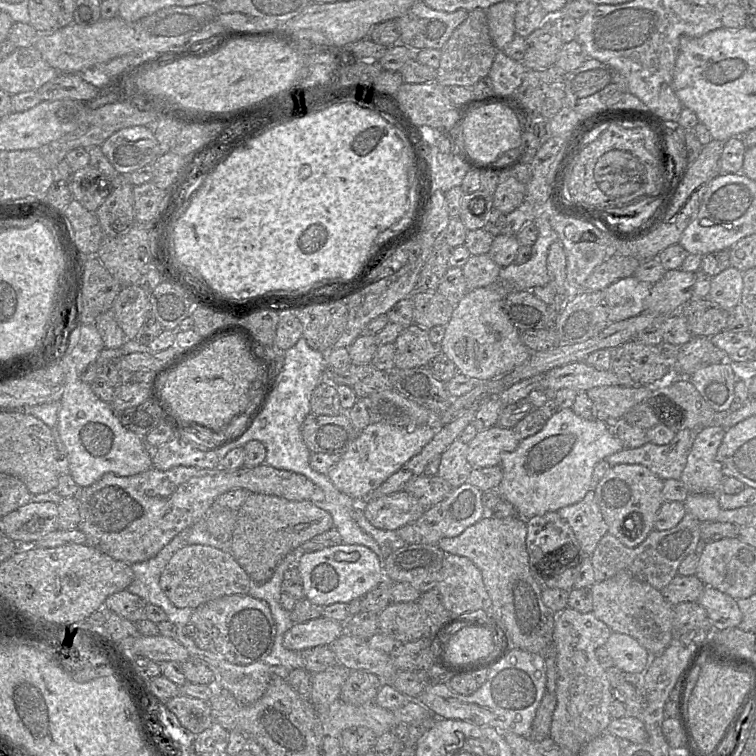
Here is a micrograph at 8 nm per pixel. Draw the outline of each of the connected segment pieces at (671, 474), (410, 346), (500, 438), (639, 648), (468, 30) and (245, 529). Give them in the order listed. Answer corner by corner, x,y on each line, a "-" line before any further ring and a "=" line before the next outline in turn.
688,429
676,432
674,439
666,445
656,445
646,443
639,448
623,449
606,458
611,467
618,464
639,464
647,467
662,480
681,478
682,472
686,466
687,458
694,443
695,434
=
416,323
406,327
396,338
394,345
396,369
427,366
441,352
441,346
430,340
428,329
=
492,426
479,431
468,443
467,459
474,468
498,466
502,455
514,451
520,441
513,429
=
612,632
604,644
614,666
629,673
644,673
651,661
649,652
633,637
=
477,8
470,11
467,19
454,30
441,51
440,64
436,69
436,82
441,86
472,88
480,79
488,76
498,50
490,36
486,10
=
250,493
237,510
231,554
252,583
264,584
280,562
294,549
334,528
332,516
311,501
289,501
272,495

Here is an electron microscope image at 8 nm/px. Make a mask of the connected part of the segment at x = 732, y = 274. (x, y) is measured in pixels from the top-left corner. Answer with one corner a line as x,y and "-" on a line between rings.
730,266
711,278
708,299
730,311
741,302
743,272

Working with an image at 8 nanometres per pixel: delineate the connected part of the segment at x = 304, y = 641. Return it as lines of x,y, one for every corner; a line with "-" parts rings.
322,616
304,623
294,623
284,635
283,646
296,652
329,646
345,632
345,623

